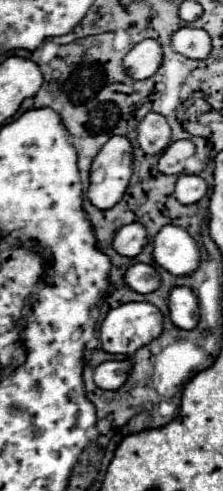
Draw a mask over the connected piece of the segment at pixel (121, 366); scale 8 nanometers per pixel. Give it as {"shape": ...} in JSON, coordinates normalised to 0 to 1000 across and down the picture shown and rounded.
{"shape":[[[552,731],[552,735],[471,735],[426,752],[426,780],[453,792],[534,792],[570,768],[578,756],[596,747],[587,731]]]}

